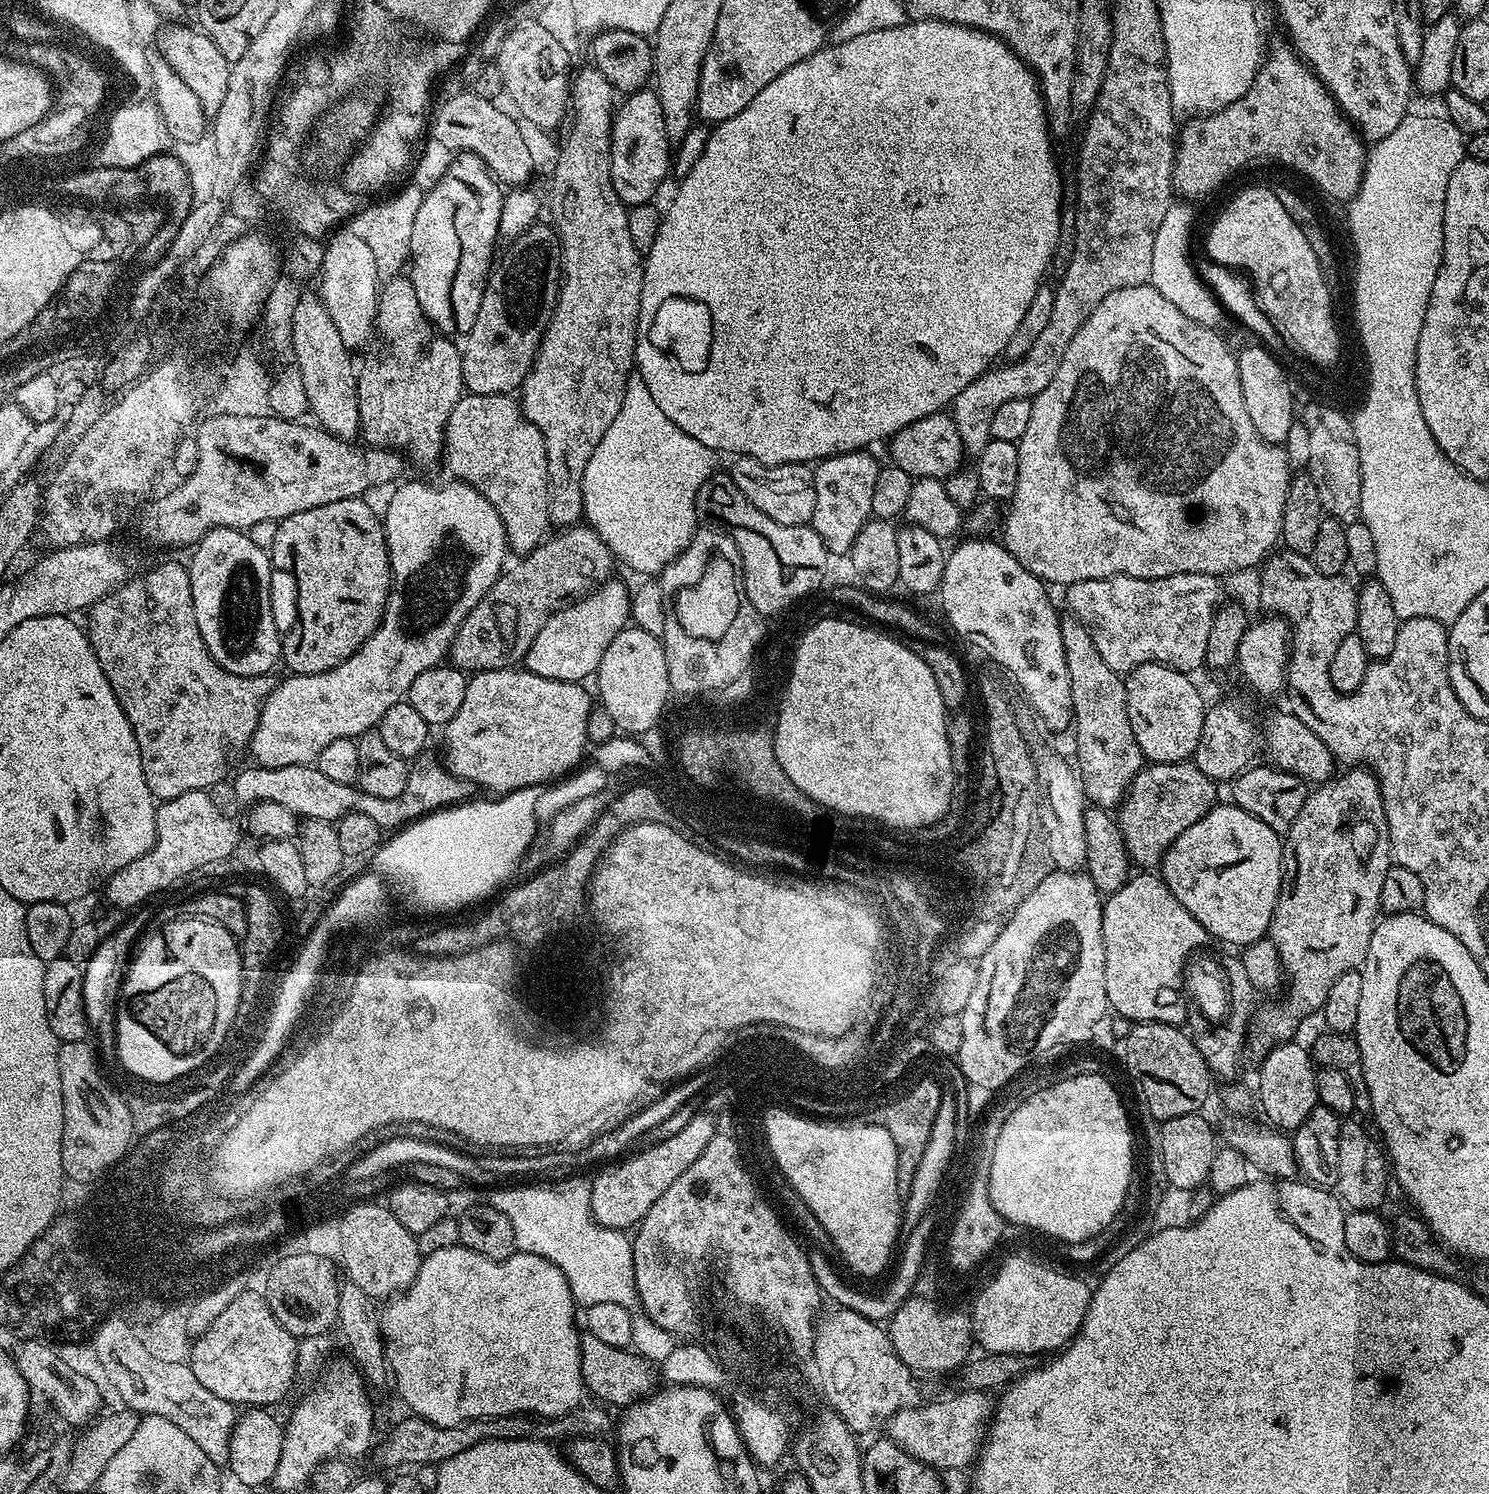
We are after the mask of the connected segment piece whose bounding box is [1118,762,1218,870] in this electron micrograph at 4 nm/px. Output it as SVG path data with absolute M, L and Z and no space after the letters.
M1192 762L1149 763L1140 769L1118 805L1118 823L1124 835L1124 844L1129 850L1144 848L1144 853L1140 856L1141 869L1152 870L1155 869L1155 864L1157 867L1161 863L1170 840L1160 831L1163 828L1175 829L1193 818L1206 815L1217 803L1216 788L1217 781L1202 774L1202 770L1198 770Z

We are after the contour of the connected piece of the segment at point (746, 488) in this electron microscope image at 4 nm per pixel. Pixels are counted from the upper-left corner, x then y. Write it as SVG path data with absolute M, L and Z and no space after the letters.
M736 456L733 459L730 475L734 486L766 514L766 518L774 518L774 522L782 522L782 526L798 526L808 524L814 512L814 472L808 464L763 464L758 462L758 458L753 456Z

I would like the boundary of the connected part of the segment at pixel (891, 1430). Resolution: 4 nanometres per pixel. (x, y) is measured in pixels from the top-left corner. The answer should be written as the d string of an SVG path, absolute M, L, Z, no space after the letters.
M972 1389L957 1393L946 1400L926 1402L896 1412L886 1424L889 1439L929 1467L937 1470L965 1469L966 1464L977 1457L983 1443L992 1413L992 1400L987 1393Z

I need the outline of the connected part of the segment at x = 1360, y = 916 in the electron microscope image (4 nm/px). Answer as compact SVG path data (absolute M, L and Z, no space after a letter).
M1352 766L1344 771L1348 772L1341 776L1333 775L1309 791L1302 810L1298 810L1298 818L1294 818L1282 840L1284 878L1280 882L1280 893L1268 927L1267 939L1276 948L1286 977L1286 988L1288 984L1288 993L1281 1004L1272 1004L1262 1009L1260 1017L1258 1012L1251 1021L1246 1033L1246 1048L1257 1058L1267 1056L1277 1044L1291 1041L1300 1020L1306 1019L1311 1012L1319 1013L1323 1009L1326 994L1330 994L1334 982L1338 982L1342 974L1363 964L1382 910L1380 894L1382 881L1386 879L1386 870L1390 866L1390 845L1380 783L1363 767Z

